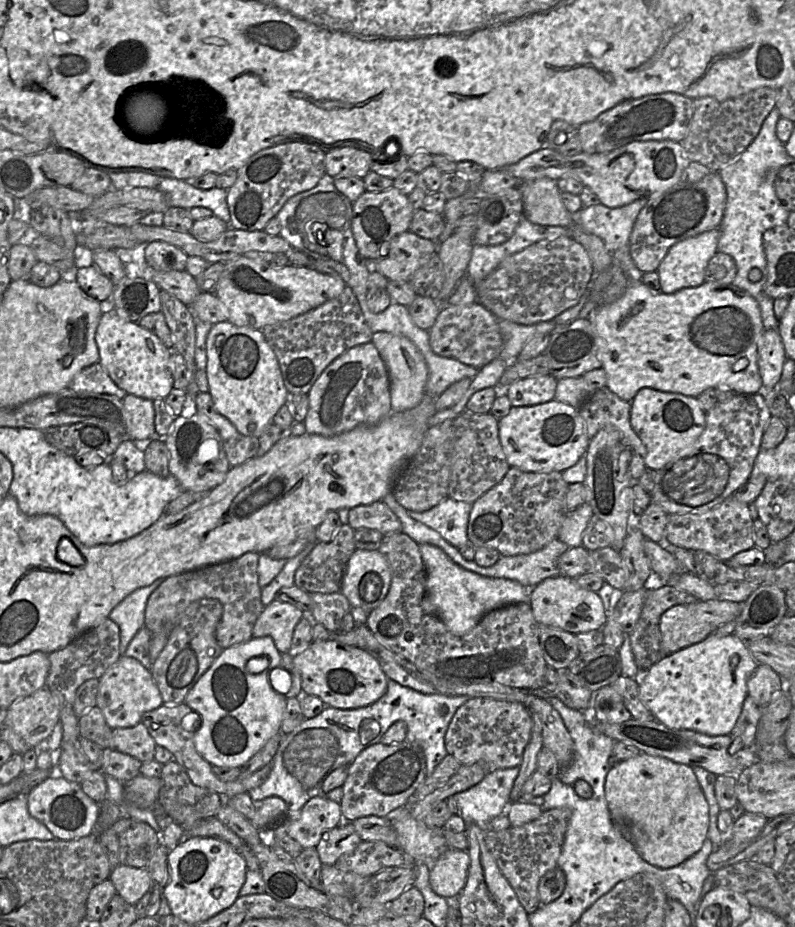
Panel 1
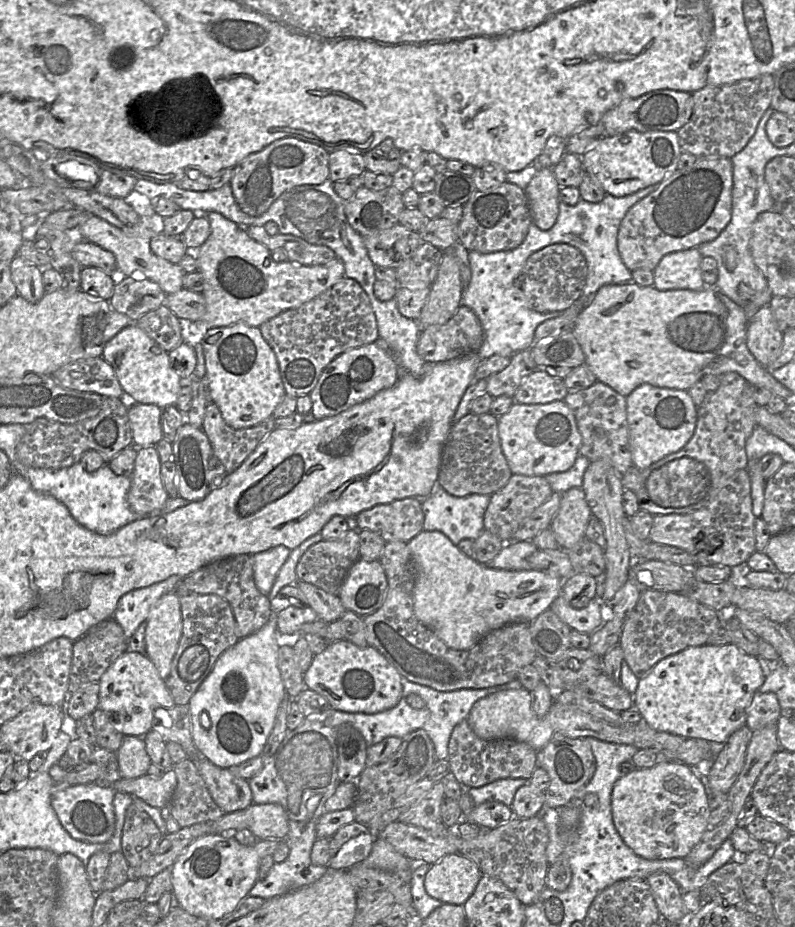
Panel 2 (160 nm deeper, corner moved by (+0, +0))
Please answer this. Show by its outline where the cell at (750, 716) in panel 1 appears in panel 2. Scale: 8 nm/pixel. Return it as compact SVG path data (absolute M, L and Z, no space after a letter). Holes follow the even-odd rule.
M744 725L723 744L707 775L713 793L728 793L743 768L753 731Z

